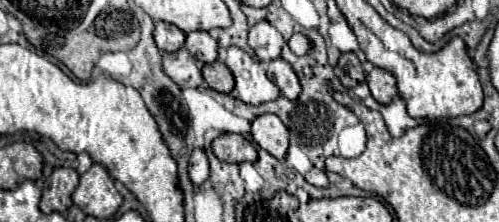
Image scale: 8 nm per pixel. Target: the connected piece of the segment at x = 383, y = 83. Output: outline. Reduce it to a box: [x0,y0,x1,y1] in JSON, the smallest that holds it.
[367,68,397,104]

